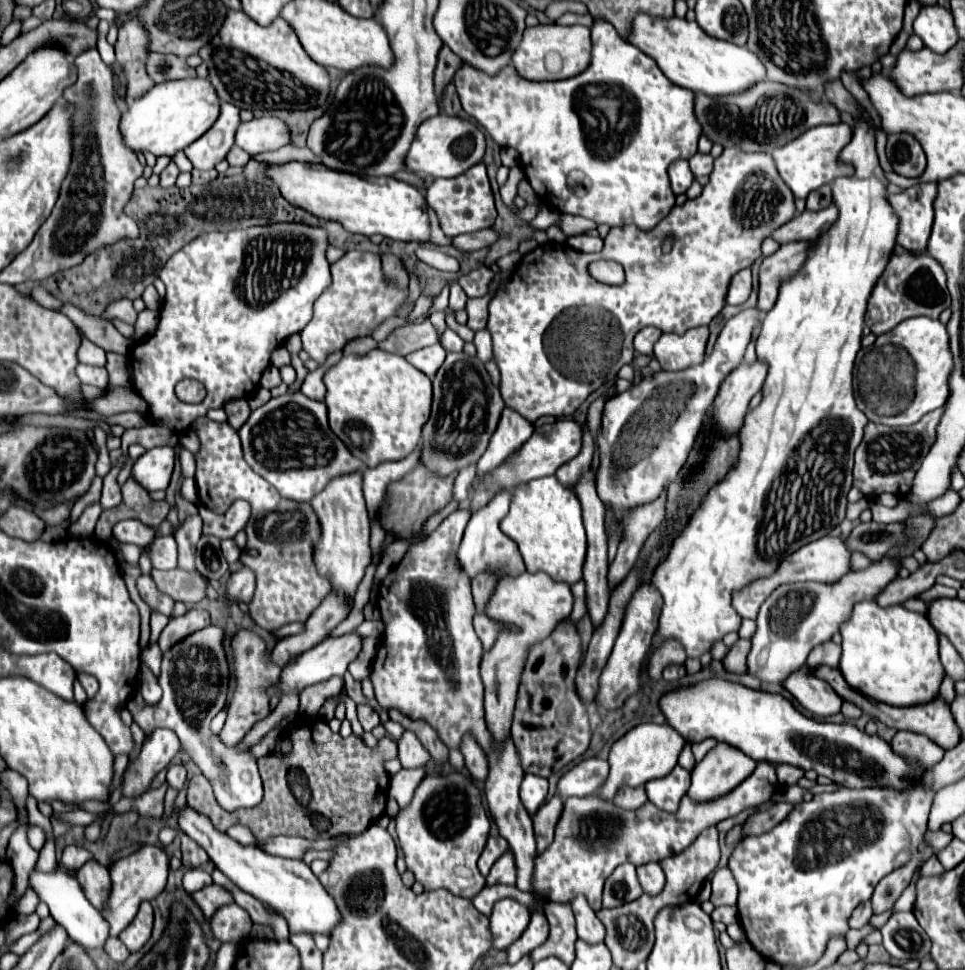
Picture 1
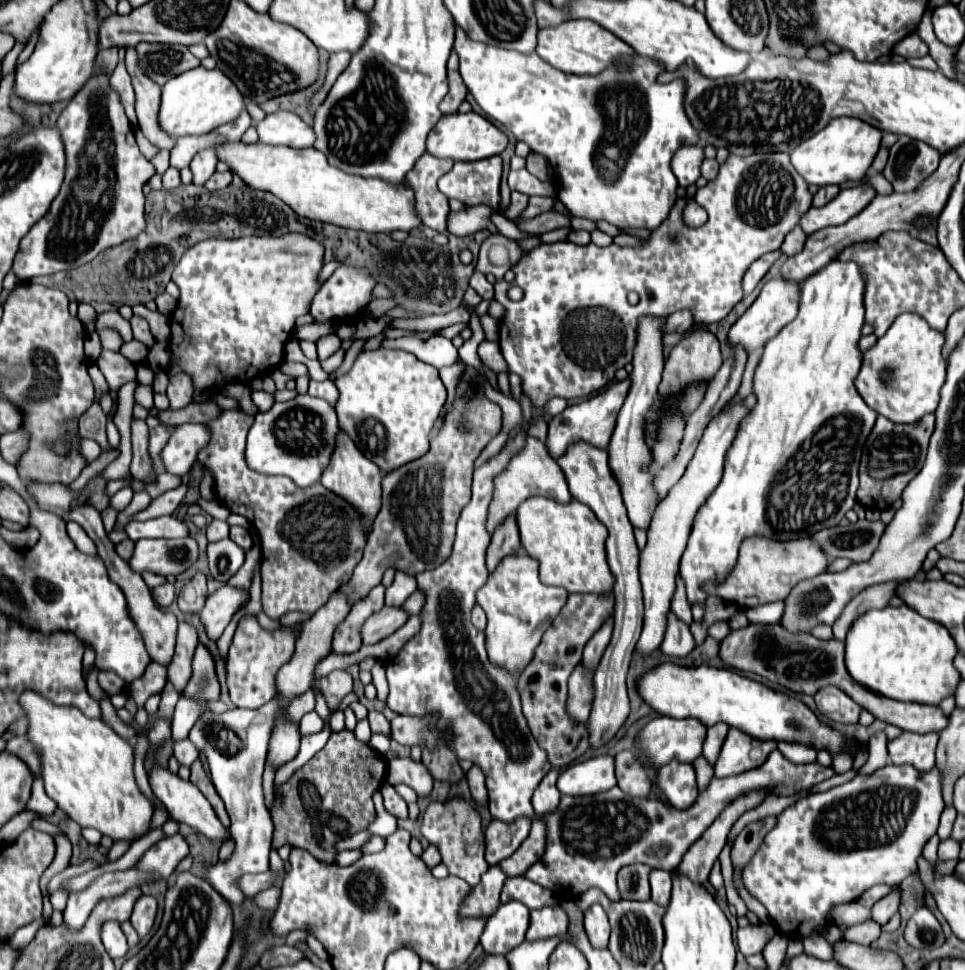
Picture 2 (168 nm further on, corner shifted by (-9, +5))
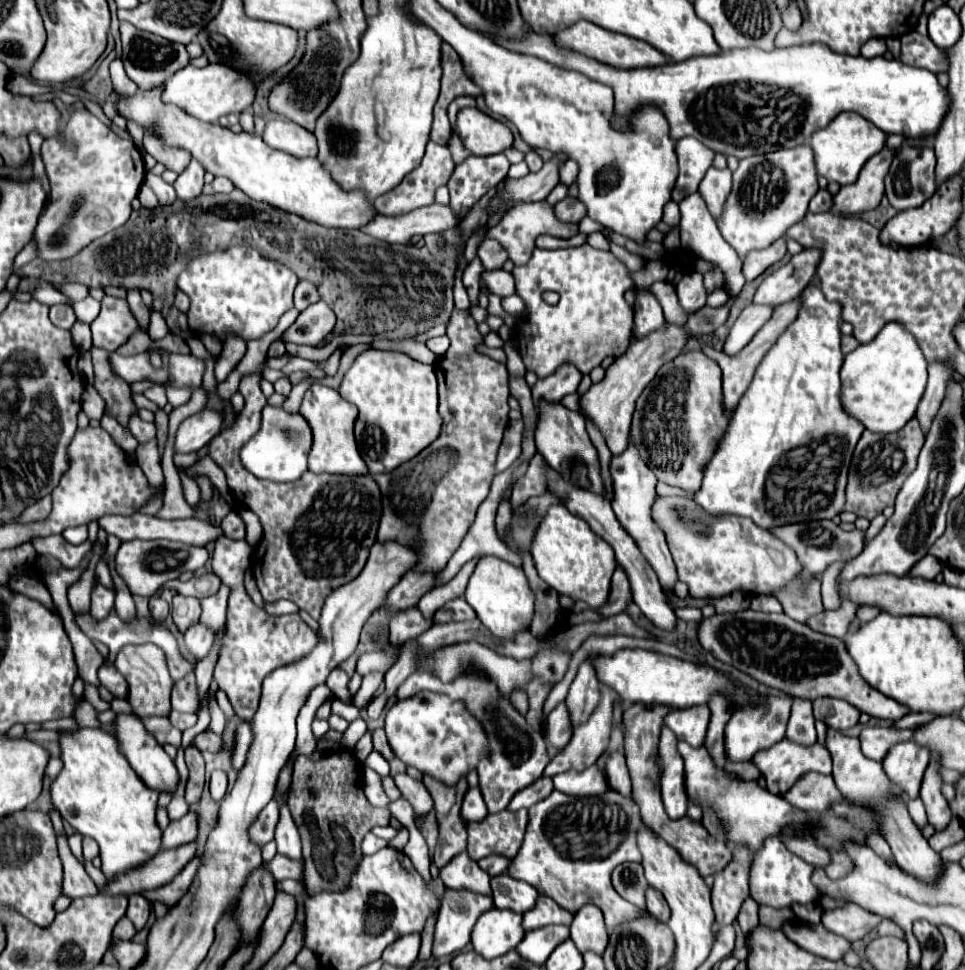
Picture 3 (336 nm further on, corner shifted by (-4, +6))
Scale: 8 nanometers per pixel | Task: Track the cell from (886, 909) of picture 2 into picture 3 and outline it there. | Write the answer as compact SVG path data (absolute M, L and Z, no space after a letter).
M854 903L840 907L840 909L826 911L822 915L822 925L828 931L846 937L848 941L858 941L858 939L866 937L872 929L876 929L880 925L880 921L882 921L882 917L878 917L876 913L870 913Z

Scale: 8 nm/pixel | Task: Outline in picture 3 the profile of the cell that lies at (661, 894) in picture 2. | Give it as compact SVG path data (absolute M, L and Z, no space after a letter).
M652 885L646 889L646 909L660 921L668 921L668 917L670 917L670 909L666 905L666 899Z

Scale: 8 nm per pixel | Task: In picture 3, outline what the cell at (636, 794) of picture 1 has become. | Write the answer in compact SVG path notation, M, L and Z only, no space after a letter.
M614 751L610 755L606 755L606 763L604 763L604 771L606 771L606 779L608 785L612 789L616 789L622 795L630 795L632 787L630 787L630 773L624 761L624 753L622 751Z

